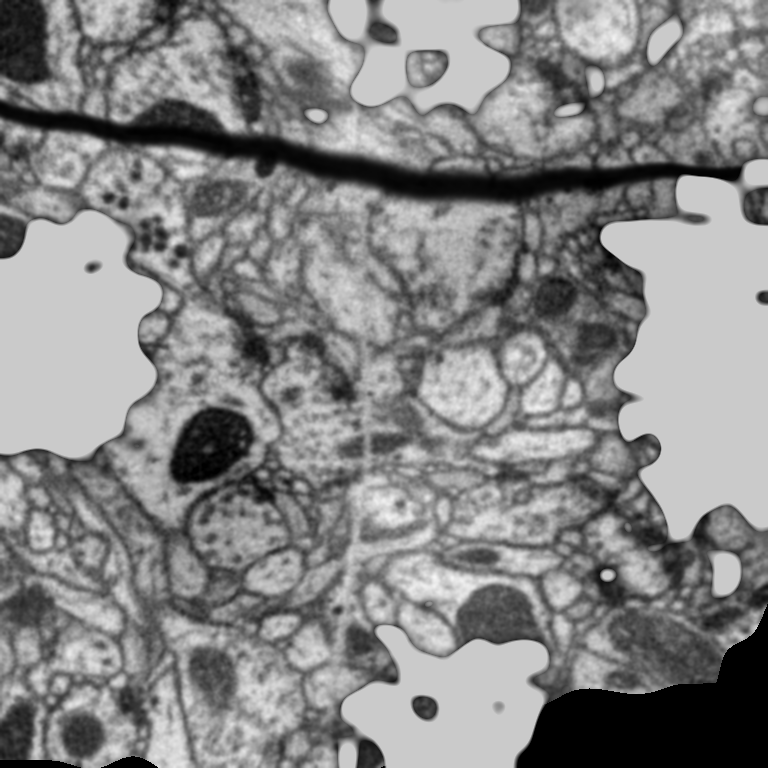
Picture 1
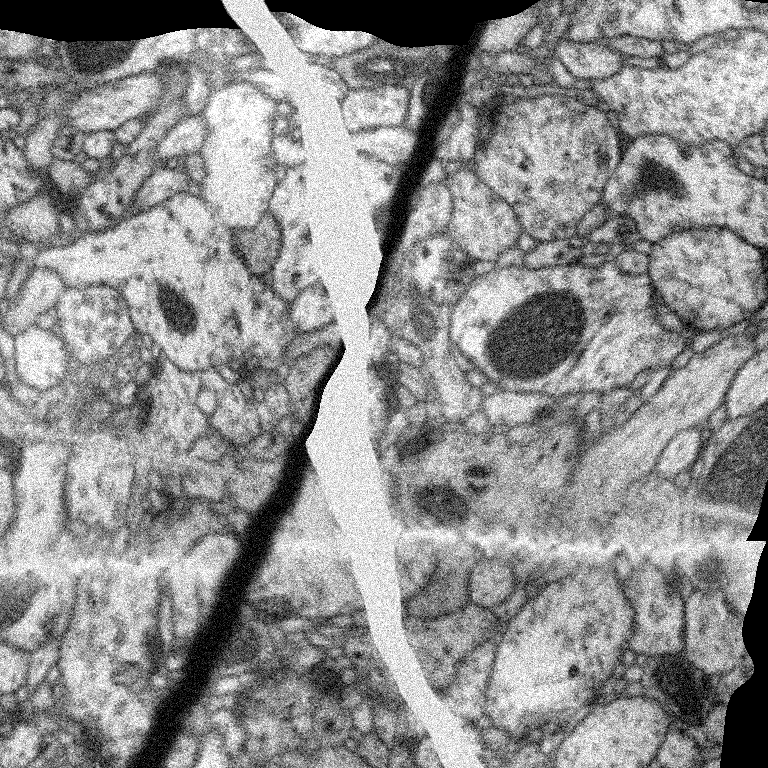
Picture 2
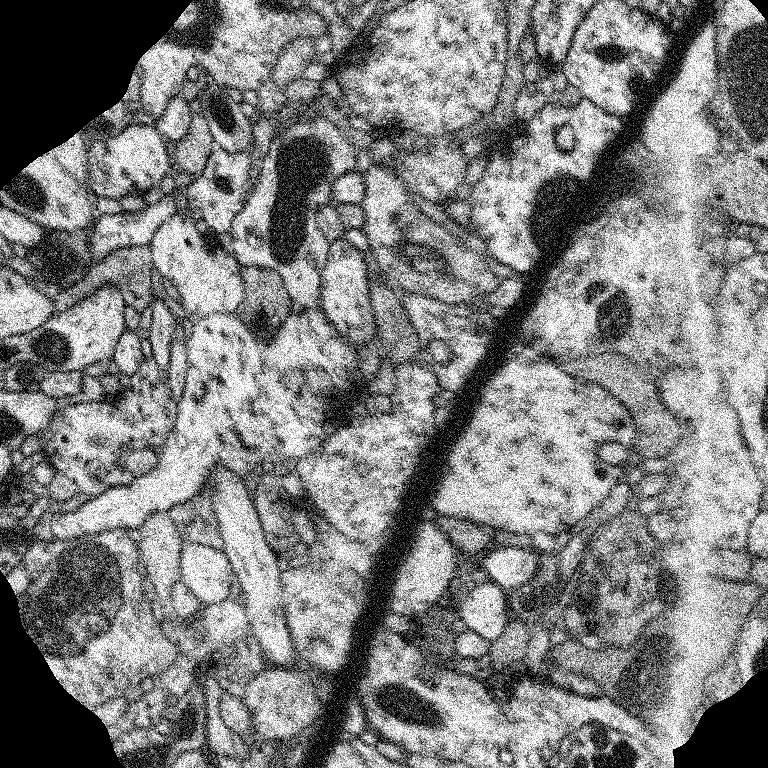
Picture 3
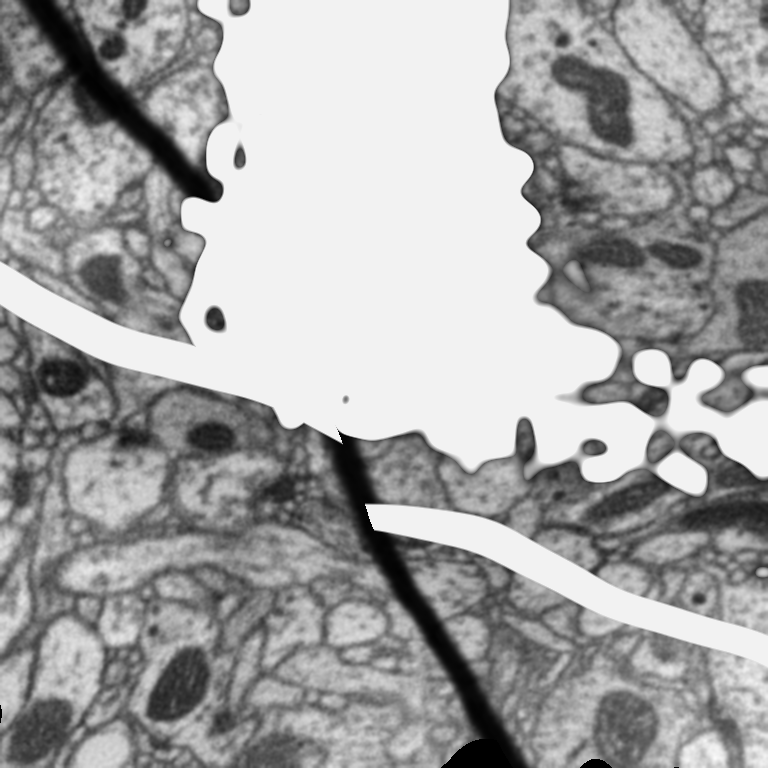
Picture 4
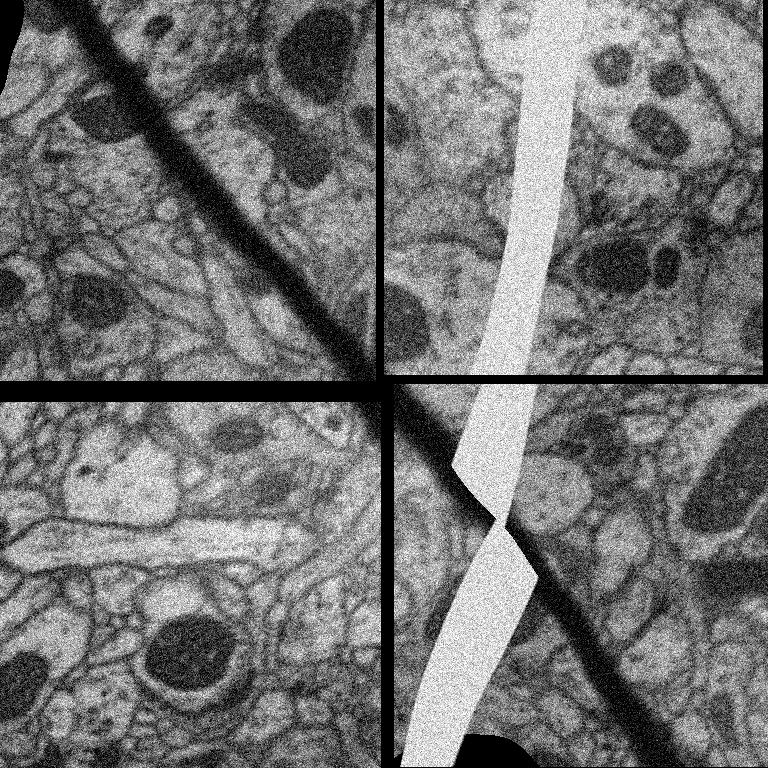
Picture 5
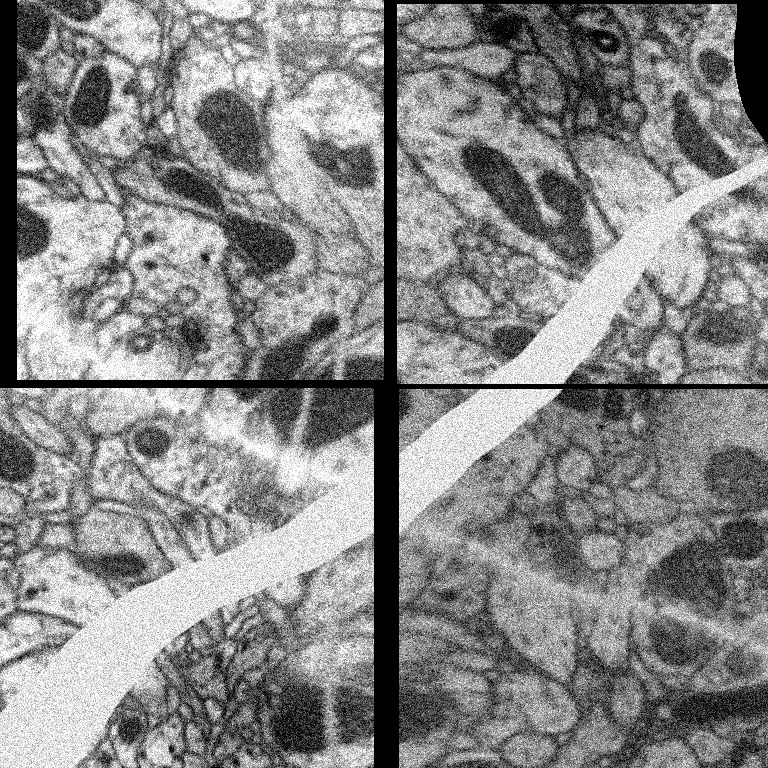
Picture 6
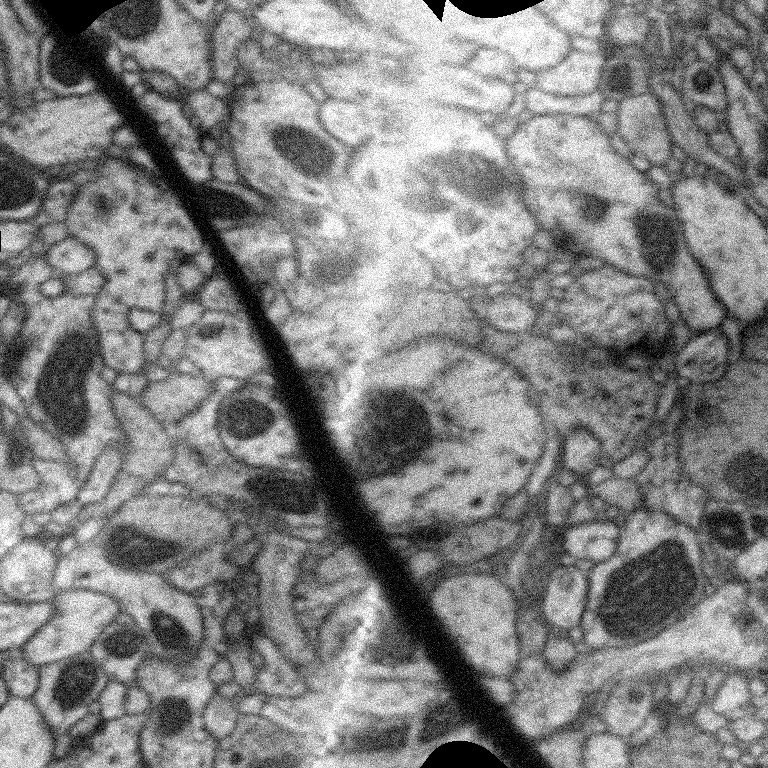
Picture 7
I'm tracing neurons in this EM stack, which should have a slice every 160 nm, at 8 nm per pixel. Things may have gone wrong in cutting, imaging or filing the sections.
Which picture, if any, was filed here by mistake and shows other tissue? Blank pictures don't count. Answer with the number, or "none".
none

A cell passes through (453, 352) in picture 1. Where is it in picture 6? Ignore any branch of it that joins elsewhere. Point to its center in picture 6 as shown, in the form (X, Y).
(541, 623)

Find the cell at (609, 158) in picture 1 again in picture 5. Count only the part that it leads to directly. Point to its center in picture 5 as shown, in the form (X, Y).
(732, 197)

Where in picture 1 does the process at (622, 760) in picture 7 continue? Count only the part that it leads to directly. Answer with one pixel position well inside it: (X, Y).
(563, 591)

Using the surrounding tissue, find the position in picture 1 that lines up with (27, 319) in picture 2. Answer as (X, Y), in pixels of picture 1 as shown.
(240, 596)

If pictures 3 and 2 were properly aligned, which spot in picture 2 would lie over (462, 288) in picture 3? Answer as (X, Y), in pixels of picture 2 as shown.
(413, 331)

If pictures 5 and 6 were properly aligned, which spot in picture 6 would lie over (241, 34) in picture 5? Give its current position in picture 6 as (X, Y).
(161, 102)

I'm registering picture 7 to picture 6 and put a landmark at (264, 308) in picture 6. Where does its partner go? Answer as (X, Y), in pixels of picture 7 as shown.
(298, 339)

